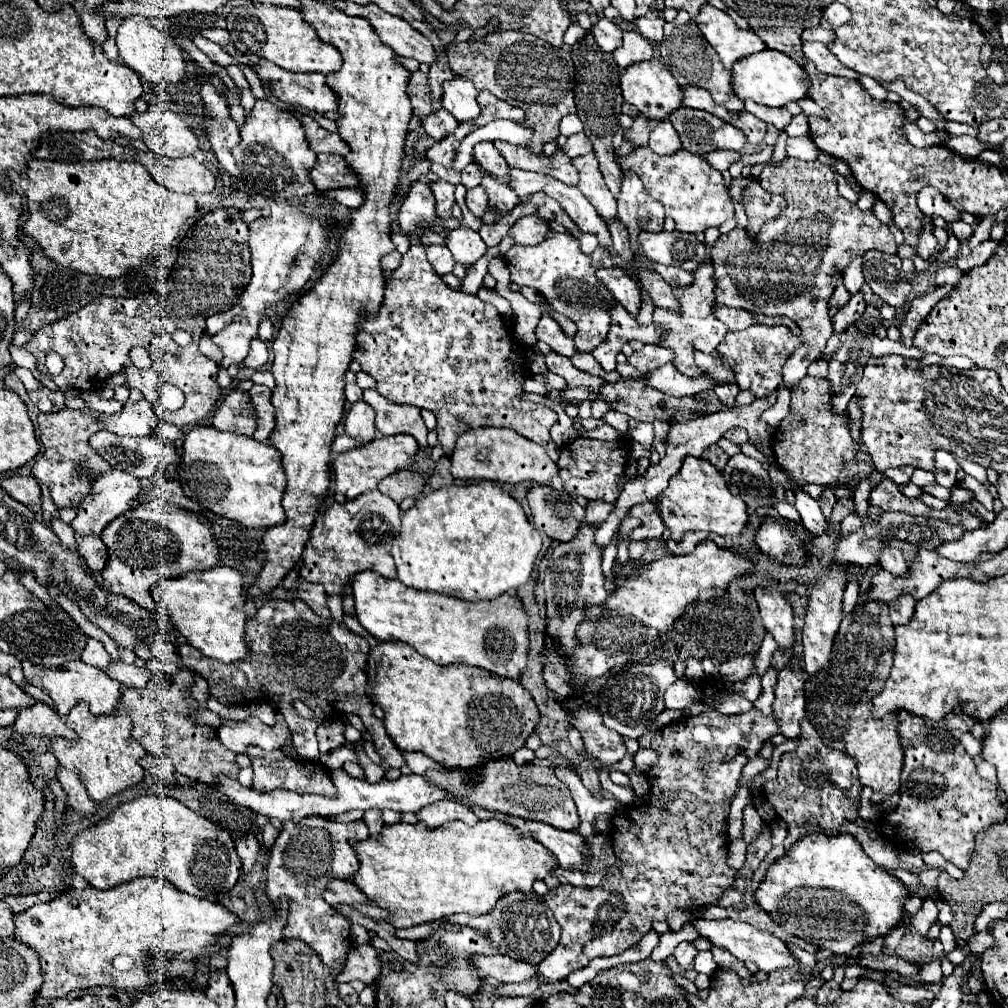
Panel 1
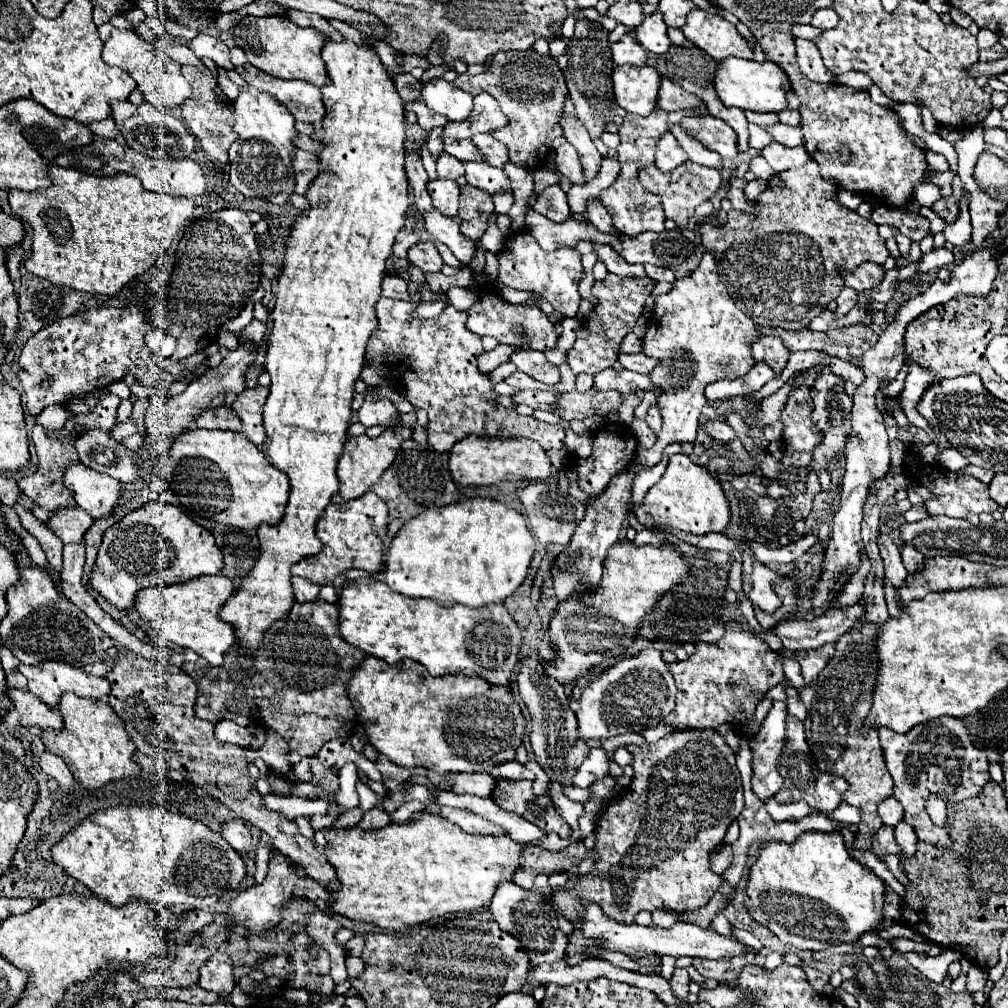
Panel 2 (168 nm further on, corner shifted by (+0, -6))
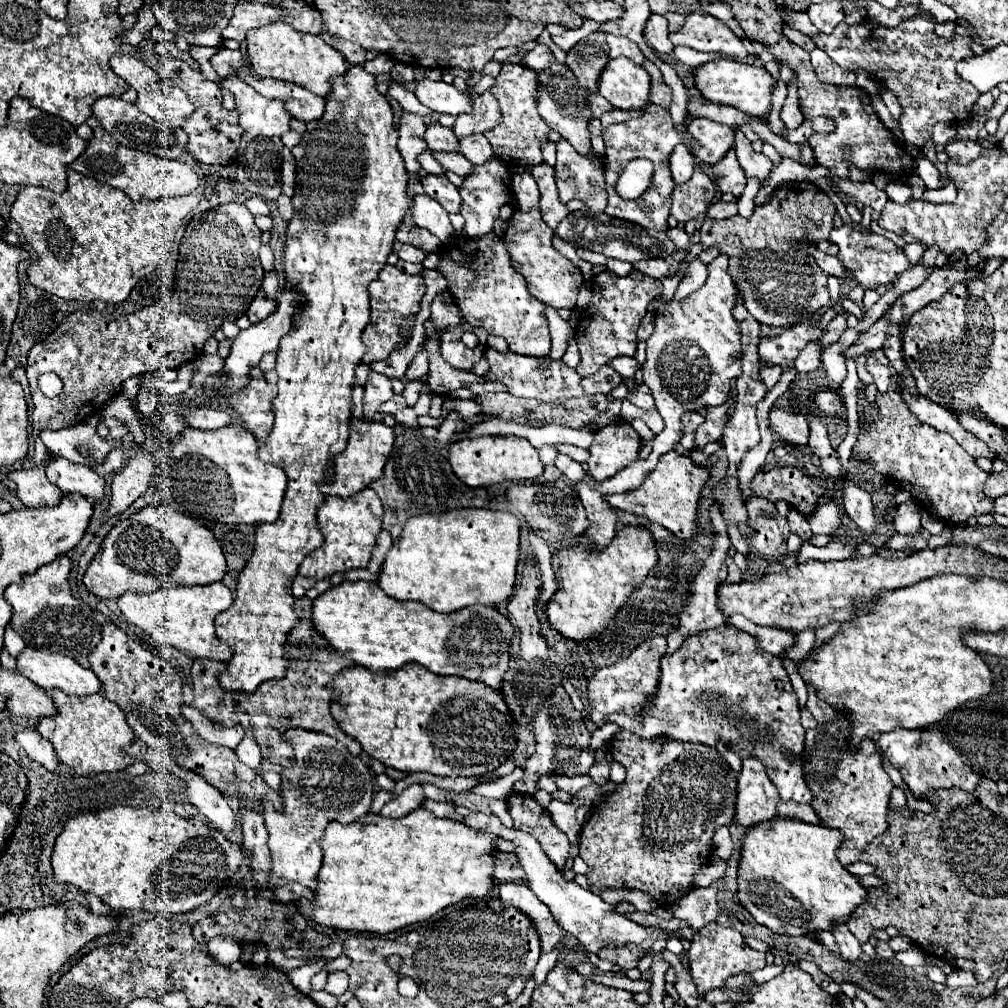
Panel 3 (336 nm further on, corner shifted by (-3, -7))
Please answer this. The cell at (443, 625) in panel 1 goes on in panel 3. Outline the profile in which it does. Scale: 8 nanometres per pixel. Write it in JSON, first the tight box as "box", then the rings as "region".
{"box":[312,581,514,689],"region":[[[344,581],[322,593],[312,605],[314,629],[338,651],[338,655],[366,667],[368,671],[390,671],[416,661],[436,675],[458,675],[470,681],[482,681],[484,685],[498,689],[504,671],[508,669],[508,651],[514,629],[510,621],[494,607],[478,605],[460,609],[454,613],[438,613],[418,601],[396,601],[370,581]]]}

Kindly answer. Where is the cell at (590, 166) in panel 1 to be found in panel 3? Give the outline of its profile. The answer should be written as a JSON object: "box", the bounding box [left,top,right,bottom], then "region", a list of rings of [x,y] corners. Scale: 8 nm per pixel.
{"box":[538,59,592,159],"region":[[[556,59],[550,61],[550,67],[538,71],[538,113],[544,119],[544,123],[552,129],[556,129],[564,139],[570,141],[570,145],[582,153],[582,157],[592,159],[590,153],[590,137],[588,137],[588,123],[592,119],[592,111],[586,103],[586,93],[584,89],[580,89],[580,85],[576,83],[574,73],[570,71],[568,65],[558,63]]]}

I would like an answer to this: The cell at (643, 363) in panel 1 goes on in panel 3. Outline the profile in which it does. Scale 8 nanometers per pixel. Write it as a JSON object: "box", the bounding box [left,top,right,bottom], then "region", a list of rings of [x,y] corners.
{"box":[608,357,638,379],"region":[[[616,357],[612,359],[612,363],[608,363],[614,371],[620,373],[622,379],[632,379],[634,373],[638,371],[638,363],[634,357]]]}

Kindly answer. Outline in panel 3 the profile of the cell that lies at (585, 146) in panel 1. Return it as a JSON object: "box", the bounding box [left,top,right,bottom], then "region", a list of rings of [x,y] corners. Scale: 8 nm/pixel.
{"box":[556,139,606,213],"region":[[[566,139],[556,143],[556,187],[560,203],[580,199],[594,213],[606,207],[604,167],[600,161],[588,161],[578,155]]]}

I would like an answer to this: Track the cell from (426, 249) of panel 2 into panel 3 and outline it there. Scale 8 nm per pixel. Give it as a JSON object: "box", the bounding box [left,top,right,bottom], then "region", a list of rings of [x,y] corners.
{"box":[394,241,428,263],"region":[[[400,241],[394,243],[394,251],[398,253],[400,259],[404,259],[404,261],[408,261],[408,263],[422,263],[422,261],[426,259],[426,255],[428,255],[428,253],[424,253],[422,249],[416,249],[416,247],[406,245],[406,243],[400,243]]]}

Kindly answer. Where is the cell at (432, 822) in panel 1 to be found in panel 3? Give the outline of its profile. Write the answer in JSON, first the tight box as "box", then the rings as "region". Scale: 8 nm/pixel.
{"box":[464,813,674,953],"region":[[[472,813],[464,819],[464,823],[472,829],[478,829],[478,831],[488,831],[500,839],[508,839],[514,843],[514,855],[516,857],[522,857],[522,869],[526,873],[526,879],[528,879],[528,887],[536,893],[536,897],[540,897],[544,901],[544,905],[548,905],[548,909],[552,911],[556,923],[572,933],[584,947],[586,951],[590,953],[596,953],[600,951],[600,947],[606,947],[608,941],[616,941],[616,943],[640,943],[644,939],[652,939],[652,941],[658,941],[658,939],[670,939],[674,935],[670,933],[664,933],[660,929],[650,929],[650,927],[642,927],[630,919],[626,919],[624,915],[618,915],[614,913],[614,907],[604,903],[600,899],[600,895],[588,891],[588,889],[582,889],[576,881],[566,881],[562,871],[558,871],[558,867],[546,857],[546,853],[542,851],[540,843],[524,833],[524,831],[516,831],[516,829],[508,829],[500,823],[500,819],[496,819],[496,815],[488,815],[488,813]]]}

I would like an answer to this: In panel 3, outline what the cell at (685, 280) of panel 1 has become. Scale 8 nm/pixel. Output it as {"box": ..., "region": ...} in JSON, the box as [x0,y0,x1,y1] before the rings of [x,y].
{"box":[634,259,668,279],"region":[[[646,259],[646,261],[640,261],[640,263],[634,263],[634,269],[638,271],[644,271],[646,275],[652,275],[656,279],[662,279],[668,275],[668,265],[664,259]]]}

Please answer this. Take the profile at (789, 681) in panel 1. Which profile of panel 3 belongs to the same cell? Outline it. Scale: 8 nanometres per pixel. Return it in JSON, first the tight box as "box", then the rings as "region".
{"box":[734,757,778,827],"region":[[[752,757],[744,759],[742,771],[738,775],[734,823],[748,827],[774,819],[778,799],[778,791],[776,787],[772,787],[764,765]]]}

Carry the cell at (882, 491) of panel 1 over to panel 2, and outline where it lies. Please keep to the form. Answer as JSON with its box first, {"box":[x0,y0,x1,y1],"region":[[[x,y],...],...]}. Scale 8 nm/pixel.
{"box":[899,426,997,518],"region":[[[911,426],[911,430],[901,430],[899,428],[899,438],[905,442],[905,458],[903,458],[903,464],[905,468],[909,470],[909,474],[923,486],[927,486],[935,496],[937,500],[927,500],[925,502],[925,508],[927,508],[927,514],[929,516],[935,516],[935,514],[941,514],[941,506],[943,506],[943,514],[945,516],[953,516],[953,518],[967,518],[967,514],[983,514],[983,512],[993,512],[997,510],[997,504],[989,498],[989,490],[987,490],[987,484],[979,482],[977,478],[971,478],[971,476],[957,476],[957,472],[949,472],[947,468],[939,466],[939,464],[925,464],[921,458],[917,458],[917,448],[923,446],[923,444],[929,444],[931,438],[927,436],[927,432]]]}

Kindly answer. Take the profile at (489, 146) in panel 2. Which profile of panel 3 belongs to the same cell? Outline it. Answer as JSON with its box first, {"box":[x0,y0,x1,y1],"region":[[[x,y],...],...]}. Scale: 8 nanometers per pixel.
{"box":[460,135,494,165],"region":[[[484,135],[462,137],[462,139],[460,139],[460,153],[462,153],[468,161],[472,161],[472,163],[476,163],[476,165],[486,163],[486,161],[494,155],[494,151],[492,151],[492,147],[490,147],[490,143],[488,143],[488,139],[486,139]]]}

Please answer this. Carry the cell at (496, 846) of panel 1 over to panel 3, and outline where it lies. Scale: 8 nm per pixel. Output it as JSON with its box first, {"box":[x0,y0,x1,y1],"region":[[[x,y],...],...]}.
{"box":[296,807,494,935],"region":[[[424,807],[400,819],[368,813],[346,827],[332,821],[320,839],[322,867],[314,899],[296,901],[296,909],[308,921],[332,929],[388,935],[462,899],[486,897],[494,881],[494,841],[494,835],[440,819]]]}

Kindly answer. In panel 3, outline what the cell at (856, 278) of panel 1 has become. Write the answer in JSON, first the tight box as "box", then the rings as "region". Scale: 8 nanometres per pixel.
{"box":[820,315,846,351],"region":[[[838,315],[834,321],[830,321],[830,325],[826,327],[826,331],[824,331],[824,335],[820,337],[820,347],[822,347],[822,351],[830,345],[830,343],[836,343],[838,339],[840,339],[840,335],[842,335],[842,331],[846,329],[846,315]]]}

